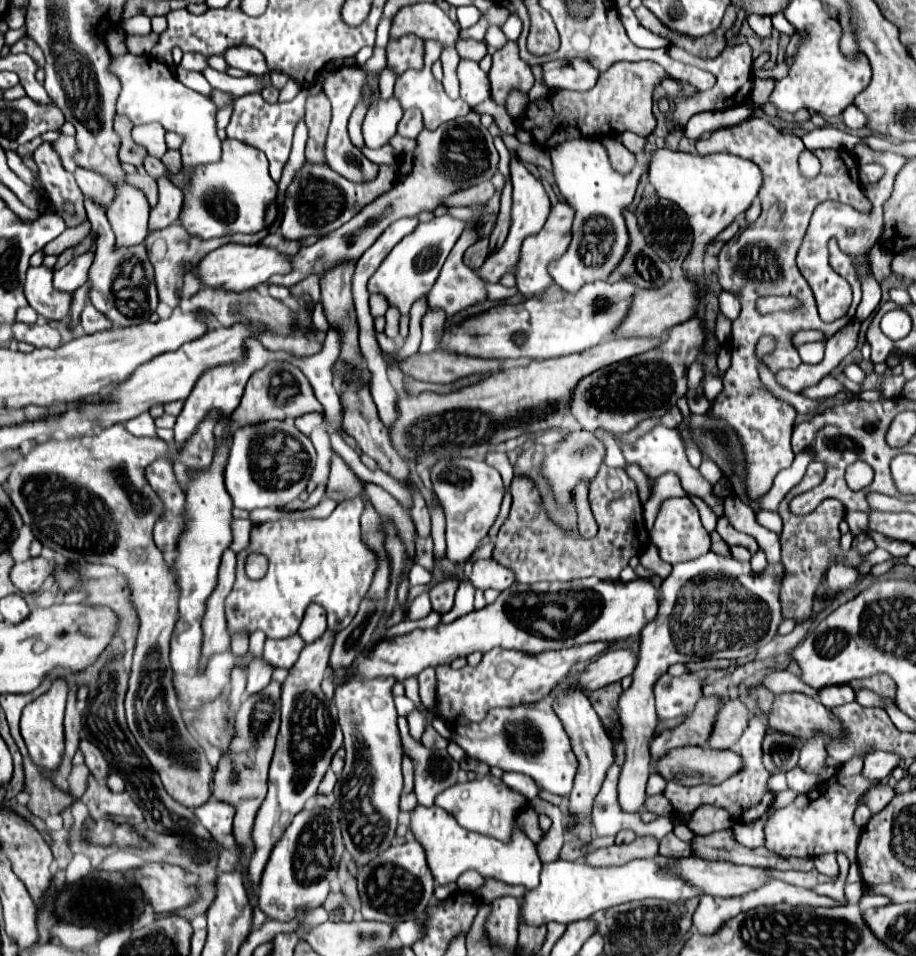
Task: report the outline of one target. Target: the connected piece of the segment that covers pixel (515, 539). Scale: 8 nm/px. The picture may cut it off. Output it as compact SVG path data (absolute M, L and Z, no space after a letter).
M602 465L598 477L590 483L590 507L600 527L594 539L564 539L562 531L546 519L546 511L540 505L532 481L514 477L510 493L514 499L512 509L496 535L492 559L502 567L508 567L516 575L516 583L530 585L536 581L572 581L582 577L616 581L620 571L628 565L628 559L638 555L642 545L646 549L650 541L642 517L638 487L624 469Z

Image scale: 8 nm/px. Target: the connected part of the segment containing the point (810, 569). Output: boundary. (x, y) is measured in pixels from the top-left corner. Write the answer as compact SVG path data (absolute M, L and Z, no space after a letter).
M804 479L786 495L786 499L780 503L780 517L784 519L784 531L782 531L782 561L786 567L784 585L782 585L782 615L794 617L798 621L804 621L812 613L814 597L818 587L824 581L824 575L828 573L828 567L838 561L838 557L844 557L844 565L858 567L862 563L862 553L856 549L844 551L840 547L840 529L838 523L844 519L846 511L840 501L822 501L812 513L808 515L792 515L788 509L788 503L804 493Z

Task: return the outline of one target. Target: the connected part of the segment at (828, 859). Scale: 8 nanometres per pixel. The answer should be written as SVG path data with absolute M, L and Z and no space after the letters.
M820 855L820 857L814 859L814 865L816 865L816 869L818 869L820 873L824 873L824 875L836 879L836 875L838 875L836 855Z

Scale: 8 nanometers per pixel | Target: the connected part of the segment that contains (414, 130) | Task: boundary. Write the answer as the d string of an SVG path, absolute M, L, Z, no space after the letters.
M416 109L404 111L404 117L402 117L402 121L398 123L398 135L416 139L422 129L424 129L424 125L422 125L422 115L420 115L420 111L416 111Z

